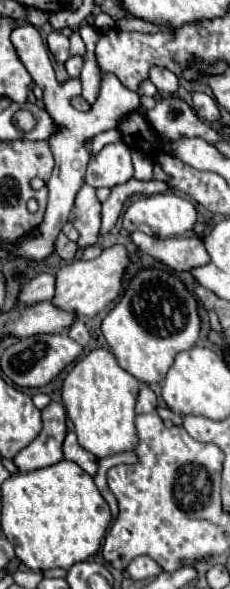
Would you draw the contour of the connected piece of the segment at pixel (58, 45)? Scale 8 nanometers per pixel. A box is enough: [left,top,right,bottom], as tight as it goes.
[46,32,70,64]

